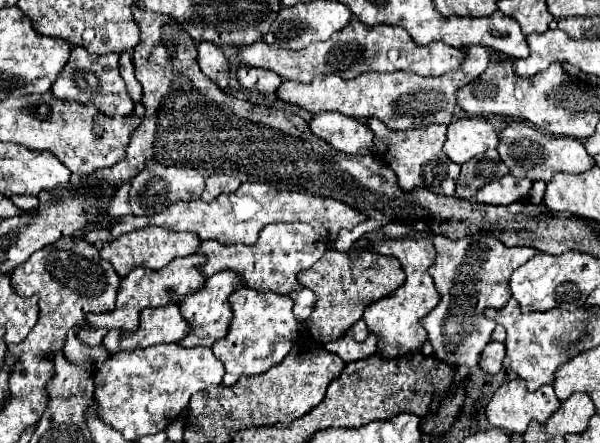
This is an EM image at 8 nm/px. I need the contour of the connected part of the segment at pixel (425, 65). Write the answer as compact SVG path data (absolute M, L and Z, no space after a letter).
M351 16L349 26L333 34L333 38L307 46L305 50L291 52L291 50L281 50L273 44L257 42L253 46L243 46L239 58L247 66L267 68L267 70L277 72L285 80L309 84L315 76L323 76L323 74L337 74L343 80L351 80L361 72L373 72L373 70L377 72L405 70L405 72L413 72L419 76L441 76L461 66L463 52L443 42L433 42L429 46L417 46L411 40L411 36L399 26L385 26L385 24L365 26L363 22L357 20L357 16Z

